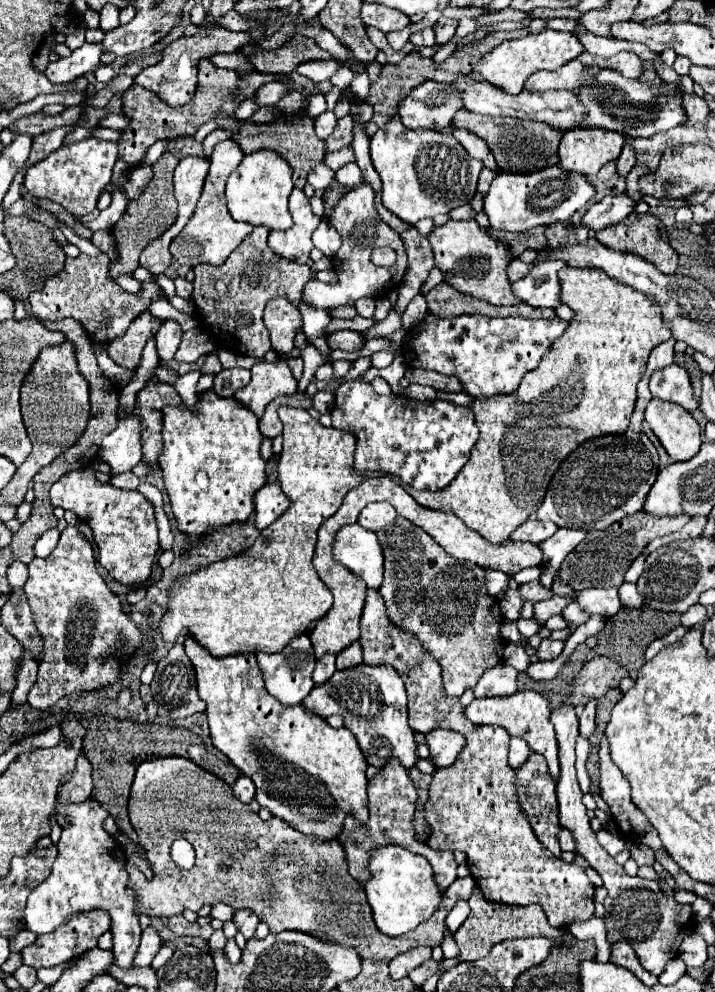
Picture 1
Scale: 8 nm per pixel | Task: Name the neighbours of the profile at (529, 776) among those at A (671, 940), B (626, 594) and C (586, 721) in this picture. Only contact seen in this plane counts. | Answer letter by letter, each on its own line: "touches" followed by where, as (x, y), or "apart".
A: touches (558, 805)
B: apart
C: apart

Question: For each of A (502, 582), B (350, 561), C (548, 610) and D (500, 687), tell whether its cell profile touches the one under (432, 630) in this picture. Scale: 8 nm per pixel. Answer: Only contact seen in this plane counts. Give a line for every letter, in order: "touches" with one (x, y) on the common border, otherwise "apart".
A: touches (485, 588)
B: touches (381, 549)
C: apart
D: touches (485, 671)

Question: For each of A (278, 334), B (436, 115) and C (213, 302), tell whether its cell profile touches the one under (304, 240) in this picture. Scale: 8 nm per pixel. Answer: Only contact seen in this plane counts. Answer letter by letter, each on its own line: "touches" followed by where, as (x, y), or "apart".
A: apart
B: apart
C: touches (275, 253)

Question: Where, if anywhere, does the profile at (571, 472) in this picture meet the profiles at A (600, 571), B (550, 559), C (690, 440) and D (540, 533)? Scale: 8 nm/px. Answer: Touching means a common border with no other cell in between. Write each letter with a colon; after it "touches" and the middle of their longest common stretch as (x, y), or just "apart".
A: touches (615, 522)
B: touches (574, 528)
C: touches (645, 409)
D: touches (548, 520)

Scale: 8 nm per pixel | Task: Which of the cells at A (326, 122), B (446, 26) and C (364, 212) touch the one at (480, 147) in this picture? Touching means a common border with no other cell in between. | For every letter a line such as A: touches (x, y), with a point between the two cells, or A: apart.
A: apart
B: apart
C: apart

